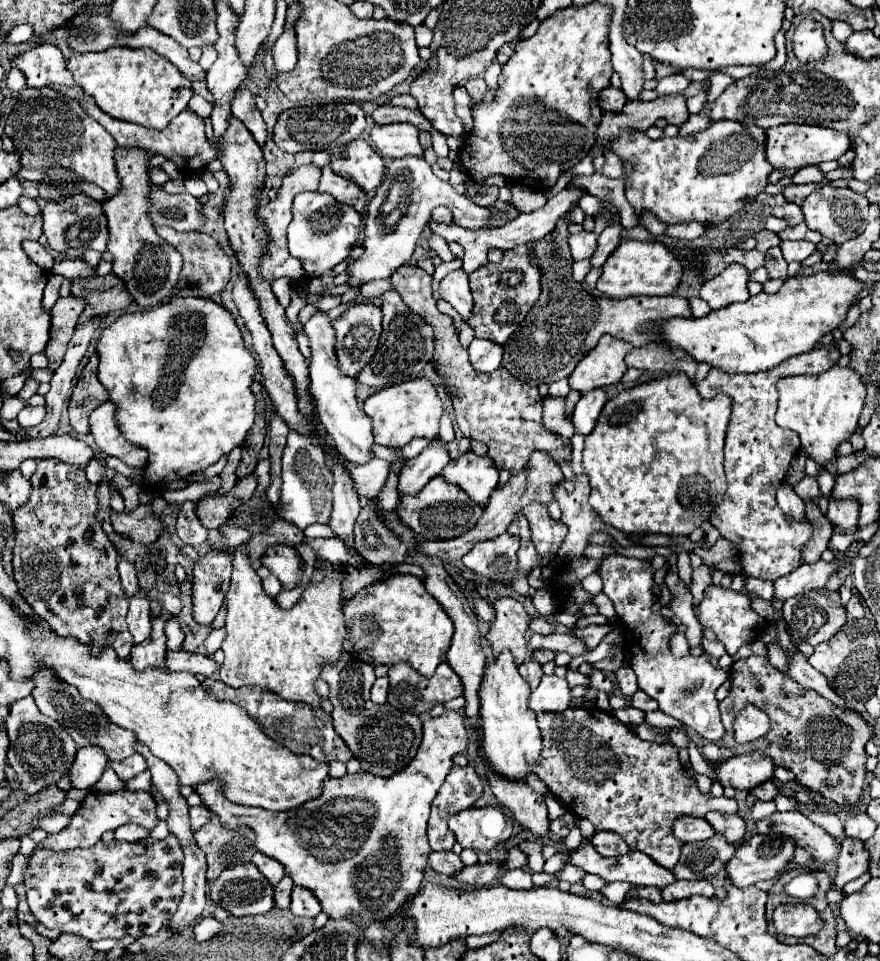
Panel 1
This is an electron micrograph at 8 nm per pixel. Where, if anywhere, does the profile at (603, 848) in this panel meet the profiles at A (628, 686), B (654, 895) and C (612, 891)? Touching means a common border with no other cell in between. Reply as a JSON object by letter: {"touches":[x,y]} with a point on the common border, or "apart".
{"A":"apart","B":"apart","C":"apart"}

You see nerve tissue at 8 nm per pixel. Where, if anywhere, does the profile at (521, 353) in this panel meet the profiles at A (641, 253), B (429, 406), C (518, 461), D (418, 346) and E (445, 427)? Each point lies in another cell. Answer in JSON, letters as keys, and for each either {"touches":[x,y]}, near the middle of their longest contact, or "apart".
{"A":{"touches":[637,295]},"B":"apart","C":{"touches":[517,377]},"D":"apart","E":"apart"}

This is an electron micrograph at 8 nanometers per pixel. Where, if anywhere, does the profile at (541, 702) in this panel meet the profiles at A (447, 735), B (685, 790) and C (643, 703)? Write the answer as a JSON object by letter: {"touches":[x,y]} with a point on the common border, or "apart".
{"A":"apart","B":{"touches":[552,712]},"C":"apart"}

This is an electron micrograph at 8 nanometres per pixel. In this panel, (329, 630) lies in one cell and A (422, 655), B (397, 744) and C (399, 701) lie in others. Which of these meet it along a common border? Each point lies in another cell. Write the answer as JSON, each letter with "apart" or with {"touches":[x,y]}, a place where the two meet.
{"A":{"touches":[345,627]},"B":{"touches":[331,664]},"C":"apart"}

